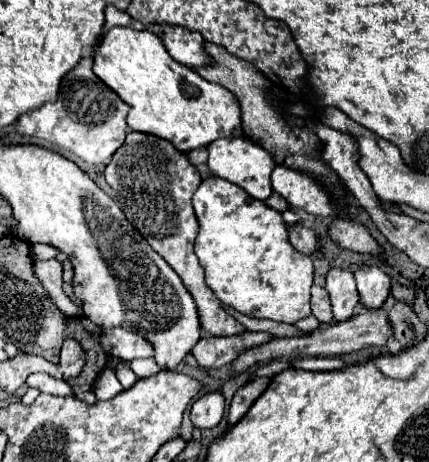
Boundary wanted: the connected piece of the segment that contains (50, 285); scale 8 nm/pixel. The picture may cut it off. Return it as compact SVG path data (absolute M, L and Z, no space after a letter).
M52 258L44 262L34 262L32 268L34 268L34 276L46 288L56 308L60 308L60 312L66 316L72 316L72 318L80 316L80 306L76 306L62 290L62 264Z

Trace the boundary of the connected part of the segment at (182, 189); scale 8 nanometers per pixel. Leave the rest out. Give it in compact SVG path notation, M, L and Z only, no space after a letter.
M128 130L124 144L114 152L112 162L106 166L104 174L106 182L116 192L118 204L124 210L126 218L146 238L146 242L174 268L174 272L182 278L184 286L192 294L198 306L202 332L216 336L232 336L244 332L246 328L220 306L220 300L204 282L204 268L194 256L198 220L192 208L192 194L200 186L202 178L196 166L190 164L188 154L176 150L164 138Z

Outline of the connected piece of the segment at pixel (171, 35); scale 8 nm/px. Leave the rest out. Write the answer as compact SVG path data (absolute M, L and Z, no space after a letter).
M148 24L146 30L156 32L158 38L162 38L164 48L176 62L190 68L210 64L210 58L204 52L204 38L198 32L192 32L182 26L172 26L172 24L156 24L156 26Z

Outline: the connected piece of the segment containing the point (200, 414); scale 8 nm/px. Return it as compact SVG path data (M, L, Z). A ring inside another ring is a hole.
M220 390L200 396L198 402L194 402L194 406L192 406L192 414L190 414L192 424L200 430L218 426L220 414L224 414L224 406L226 404L224 404L224 396Z

